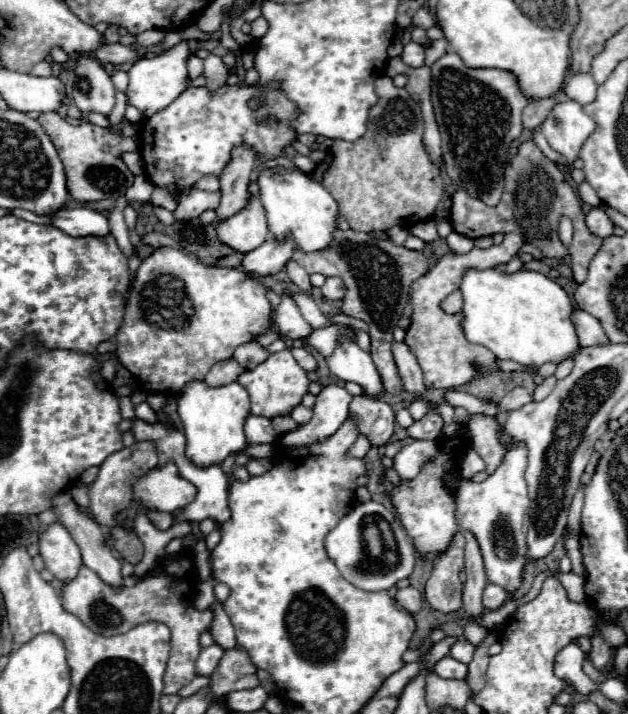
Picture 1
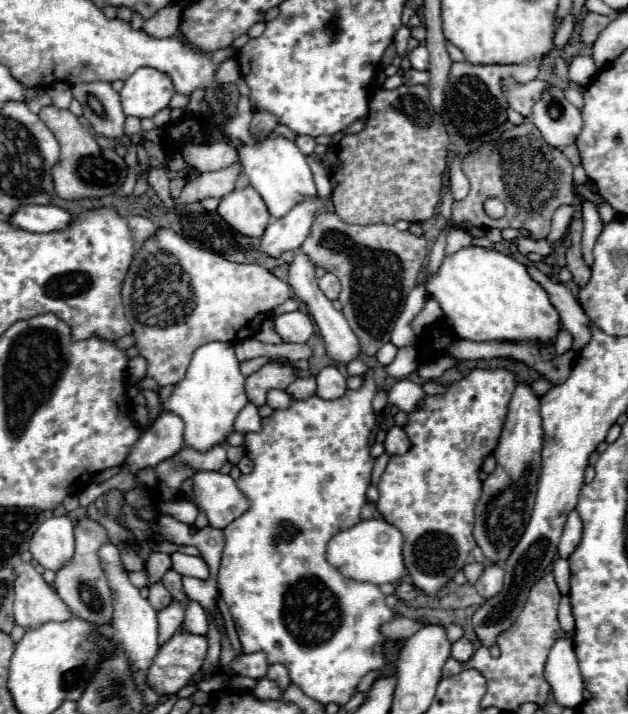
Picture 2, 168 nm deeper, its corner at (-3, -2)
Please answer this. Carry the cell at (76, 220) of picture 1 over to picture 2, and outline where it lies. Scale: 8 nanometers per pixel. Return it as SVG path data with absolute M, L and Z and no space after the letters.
M25 205L19 207L11 217L9 223L17 229L33 231L33 233L49 233L57 229L65 229L73 217L59 207L53 205Z

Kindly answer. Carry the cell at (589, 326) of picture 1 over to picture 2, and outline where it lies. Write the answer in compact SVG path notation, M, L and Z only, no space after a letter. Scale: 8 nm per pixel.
M527 265L527 271L531 279L535 279L549 293L549 299L561 317L561 325L573 335L573 351L579 351L591 339L589 317L585 315L583 307L563 283L553 281L533 265Z

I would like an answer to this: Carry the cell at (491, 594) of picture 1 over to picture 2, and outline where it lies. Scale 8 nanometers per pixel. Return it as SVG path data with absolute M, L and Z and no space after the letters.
M491 563L491 565L485 565L483 573L481 573L481 579L477 579L475 583L475 589L481 597L489 599L493 595L497 595L503 587L503 565L501 563Z

